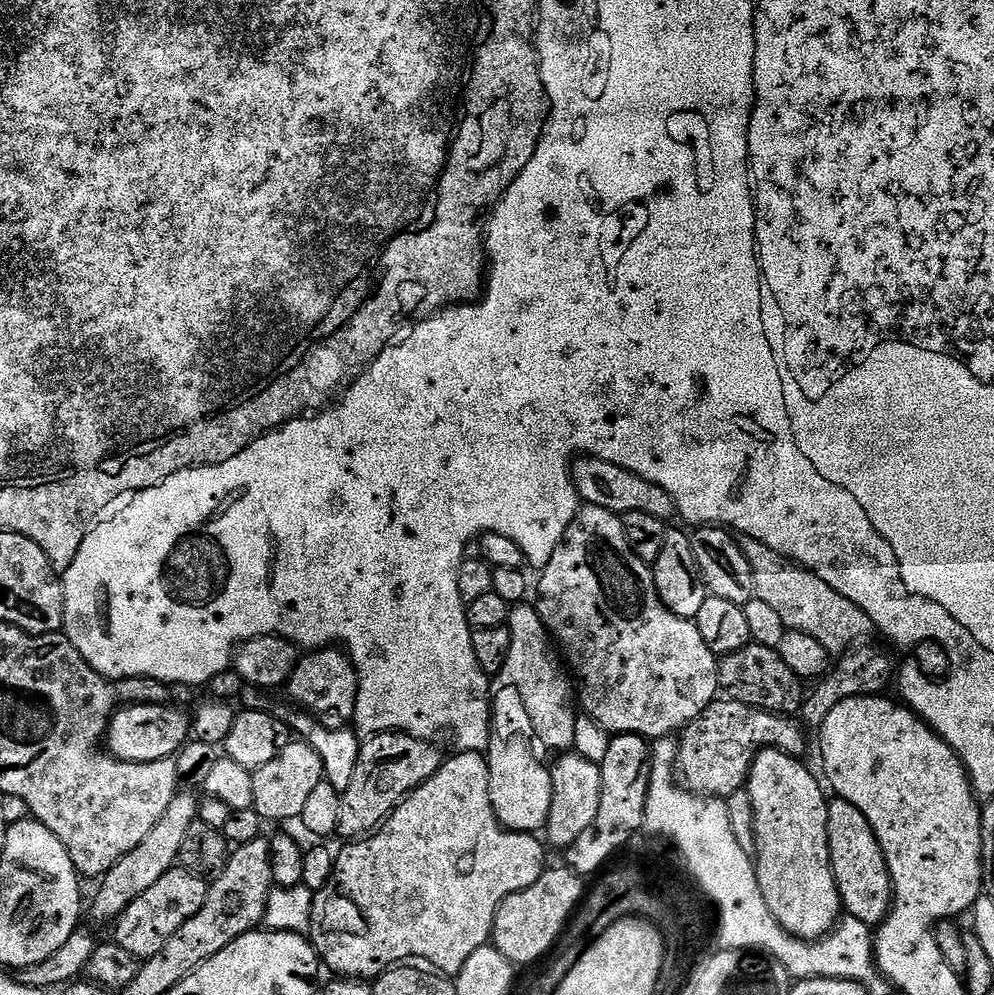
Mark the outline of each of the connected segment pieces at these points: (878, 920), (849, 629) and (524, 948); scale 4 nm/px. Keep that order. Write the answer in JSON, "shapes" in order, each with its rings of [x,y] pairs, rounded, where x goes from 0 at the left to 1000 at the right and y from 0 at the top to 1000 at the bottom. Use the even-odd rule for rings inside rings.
{"shapes":[[[[844,802],[834,807],[833,849],[848,916],[874,931],[888,929],[899,909],[897,883],[893,877],[891,862],[887,858],[887,850],[875,826],[871,826],[871,818],[867,818],[863,810]]],[[[745,542],[744,552],[751,557],[751,565],[755,565],[755,573],[759,573],[760,602],[772,605],[778,613],[783,613],[792,634],[815,637],[833,654],[834,660],[837,661],[848,660],[854,652],[868,644],[865,643],[868,639],[879,635],[877,623],[866,611],[859,609],[859,605],[855,605],[855,601],[847,601],[847,597],[843,597],[843,593],[839,593],[839,589],[831,589],[831,585],[824,583],[814,571],[792,563],[787,557],[775,553],[775,549],[767,549],[767,545],[762,543]]],[[[570,870],[552,871],[543,879],[541,886],[537,886],[537,890],[529,890],[529,894],[513,898],[503,908],[497,923],[494,948],[517,971],[545,964],[558,951],[559,944],[585,912],[590,901],[588,888],[589,881]]]]}

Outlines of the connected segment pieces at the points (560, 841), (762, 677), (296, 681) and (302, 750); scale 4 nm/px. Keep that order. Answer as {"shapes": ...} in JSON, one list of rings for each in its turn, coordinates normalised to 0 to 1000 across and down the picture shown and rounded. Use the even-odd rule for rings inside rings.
{"shapes":[[[[571,754],[559,769],[554,769],[555,805],[549,829],[550,847],[563,854],[570,854],[574,848],[581,846],[590,834],[596,832],[598,822],[602,822],[602,810],[606,806],[606,778],[604,769],[594,766],[578,754]]],[[[755,646],[746,653],[736,655],[723,664],[724,689],[732,704],[740,704],[768,716],[796,721],[809,711],[811,691],[804,679],[787,665],[784,654],[766,647]]],[[[338,649],[329,651],[319,651],[303,658],[302,664],[298,666],[298,672],[294,680],[290,682],[288,695],[291,695],[293,707],[301,710],[315,720],[329,726],[334,730],[342,730],[353,725],[358,719],[358,707],[360,706],[360,693],[362,692],[362,682],[358,676],[358,670],[354,668],[354,662],[349,655]]],[[[295,746],[276,762],[276,766],[271,766],[269,770],[264,770],[259,776],[254,777],[256,786],[256,806],[254,812],[261,818],[263,824],[295,824],[301,825],[308,805],[312,798],[321,788],[327,787],[326,771],[324,762],[312,749],[305,746]]]]}

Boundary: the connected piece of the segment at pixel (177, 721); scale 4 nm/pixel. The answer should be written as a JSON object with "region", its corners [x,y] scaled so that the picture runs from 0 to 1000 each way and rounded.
{"region":[[[130,708],[114,720],[107,737],[107,752],[118,764],[150,768],[176,761],[191,744],[190,717],[164,708]]]}

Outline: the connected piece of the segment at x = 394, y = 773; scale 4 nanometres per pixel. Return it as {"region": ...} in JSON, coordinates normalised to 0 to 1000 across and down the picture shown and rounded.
{"region":[[[381,736],[378,740],[369,741],[361,749],[352,790],[344,794],[341,839],[354,846],[369,841],[366,840],[369,836],[377,837],[418,792],[441,778],[449,760],[439,750],[436,745],[422,744],[407,736]]]}

